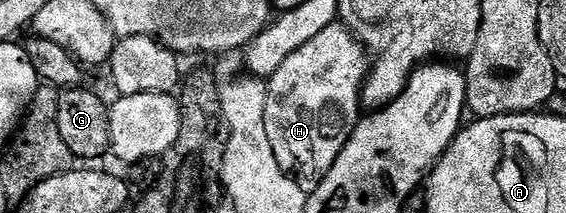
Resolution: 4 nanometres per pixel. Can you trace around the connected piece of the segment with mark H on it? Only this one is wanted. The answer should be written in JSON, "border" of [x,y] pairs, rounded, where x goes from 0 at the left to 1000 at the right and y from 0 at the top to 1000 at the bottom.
{"border":[[[590,113],[571,131],[564,169],[555,169],[528,225],[528,244],[514,244],[500,300],[472,371],[470,432],[470,582],[473,653],[484,695],[486,746],[505,803],[523,840],[528,883],[551,901],[585,808],[592,751],[599,751],[599,714],[613,676],[618,629],[631,592],[641,535],[638,488],[638,413],[652,357],[655,272],[631,174],[606,113]]]}

